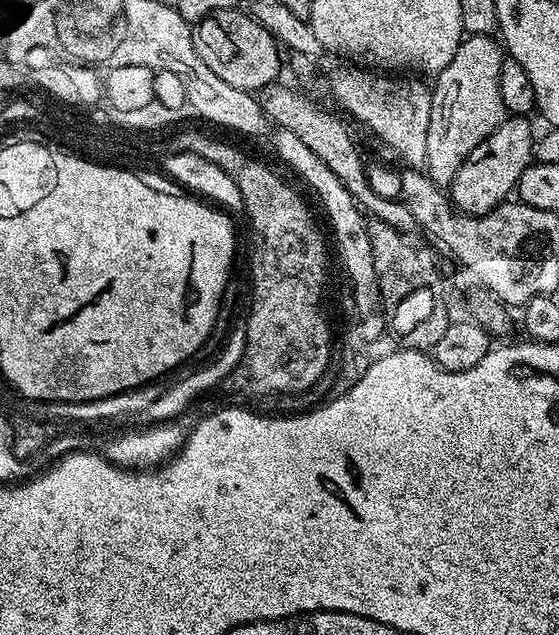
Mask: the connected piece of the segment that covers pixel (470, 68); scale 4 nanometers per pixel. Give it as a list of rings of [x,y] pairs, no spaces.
[[[470,36],[462,39],[455,50],[455,58],[447,62],[442,72],[436,73],[437,85],[432,85],[433,101],[431,102],[431,126],[427,126],[427,158],[424,171],[428,172],[434,183],[440,186],[452,185],[459,166],[506,119],[503,106],[503,94],[499,94],[499,70],[503,59],[503,48],[493,36]]]

